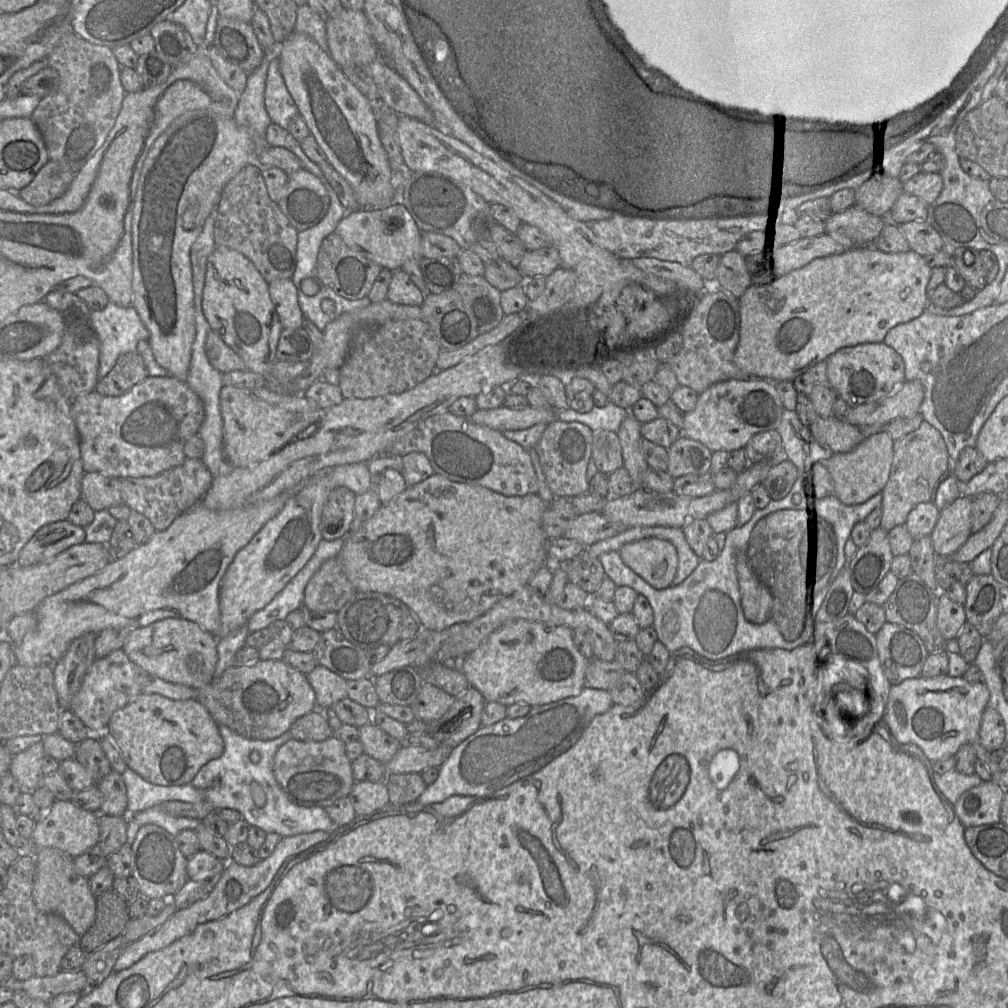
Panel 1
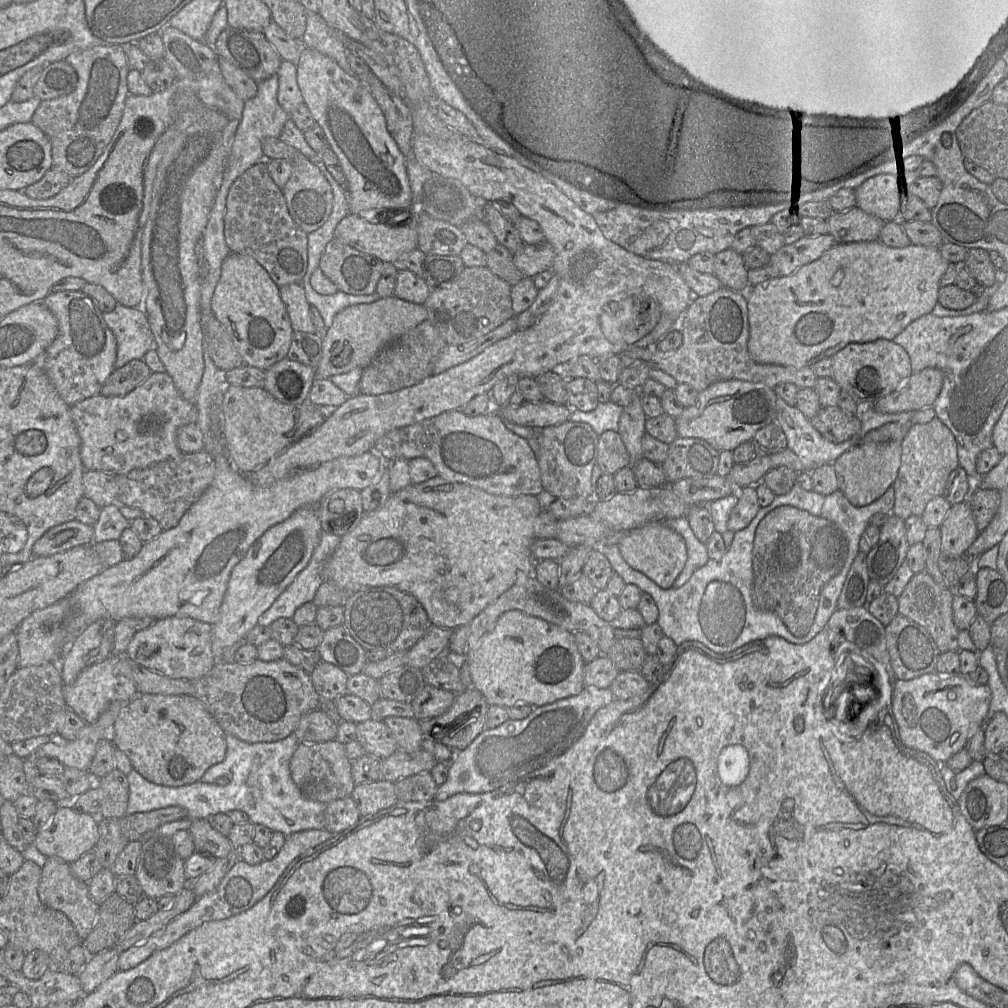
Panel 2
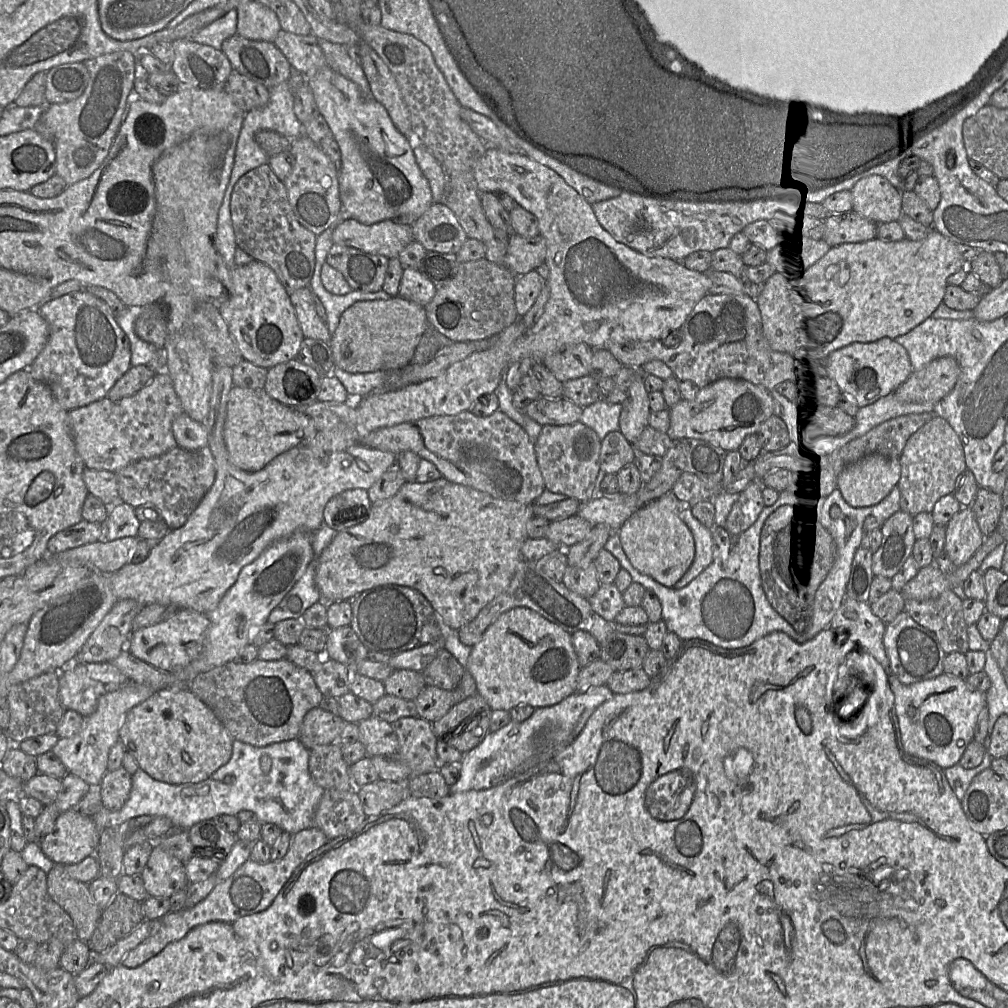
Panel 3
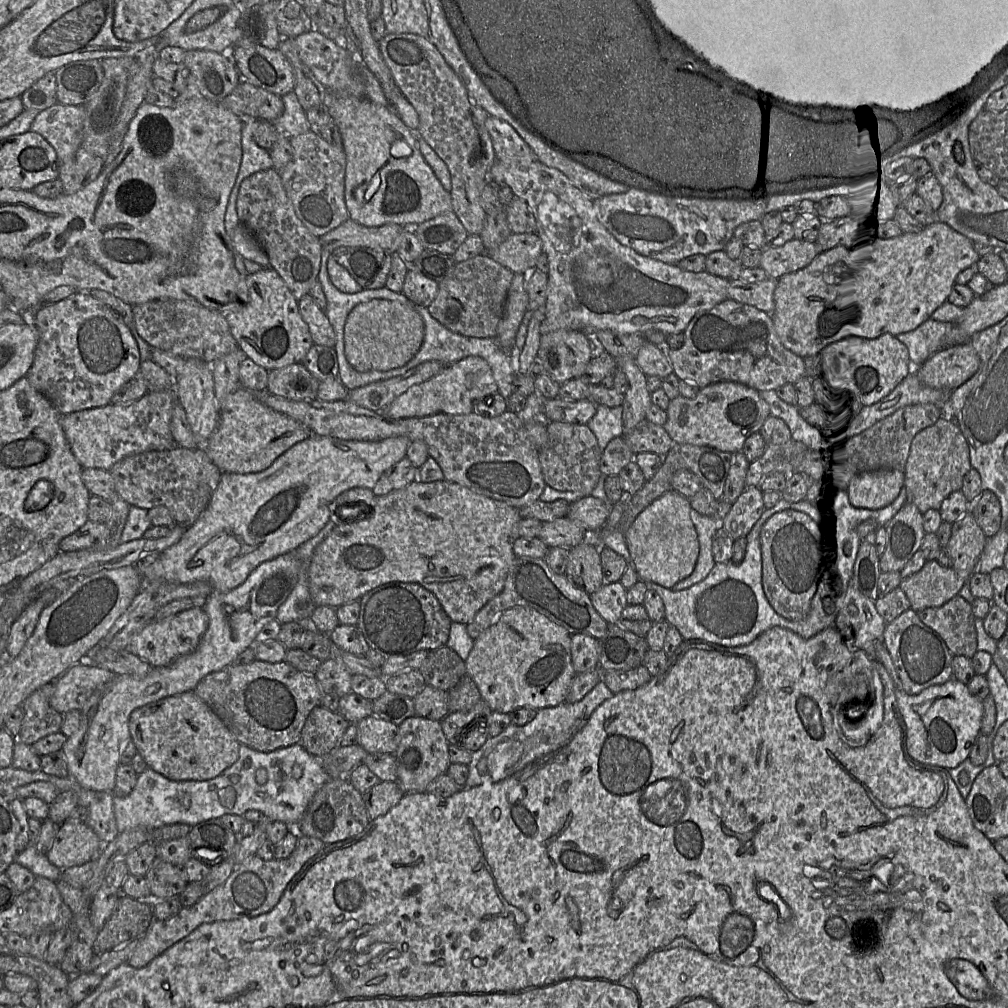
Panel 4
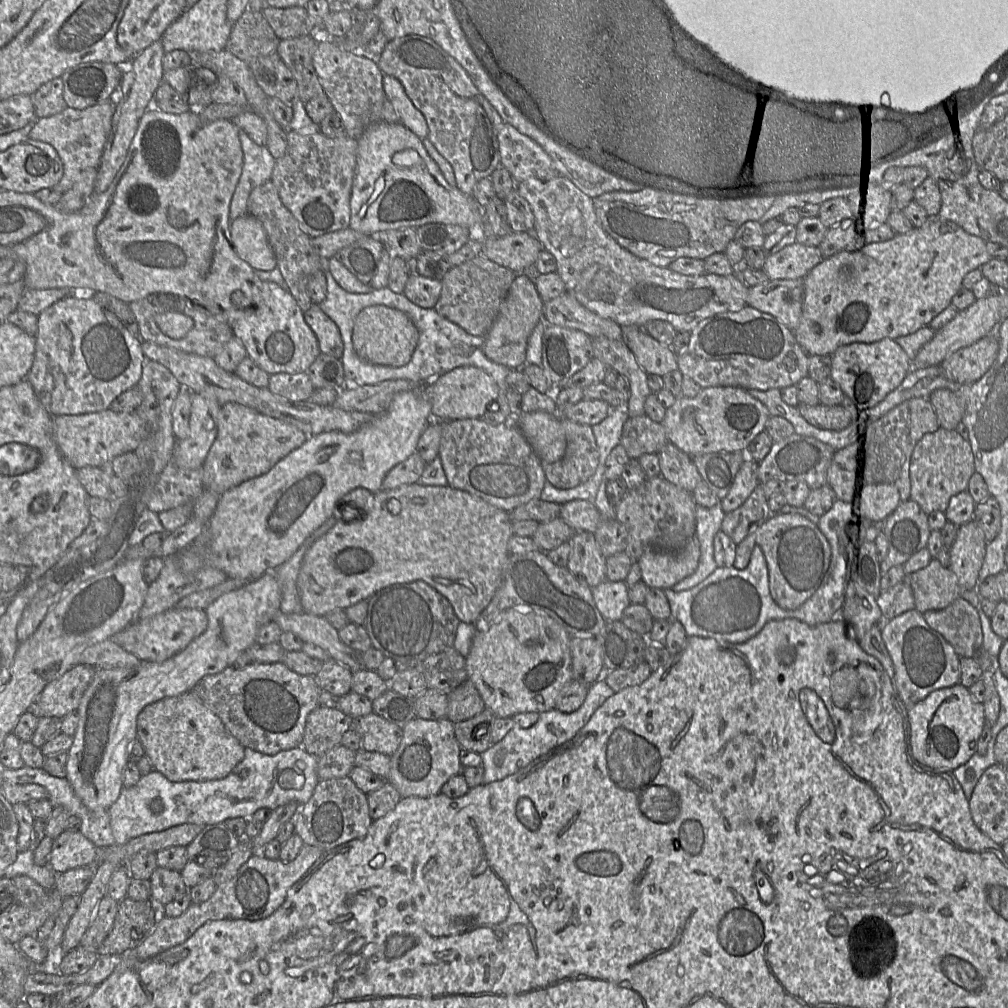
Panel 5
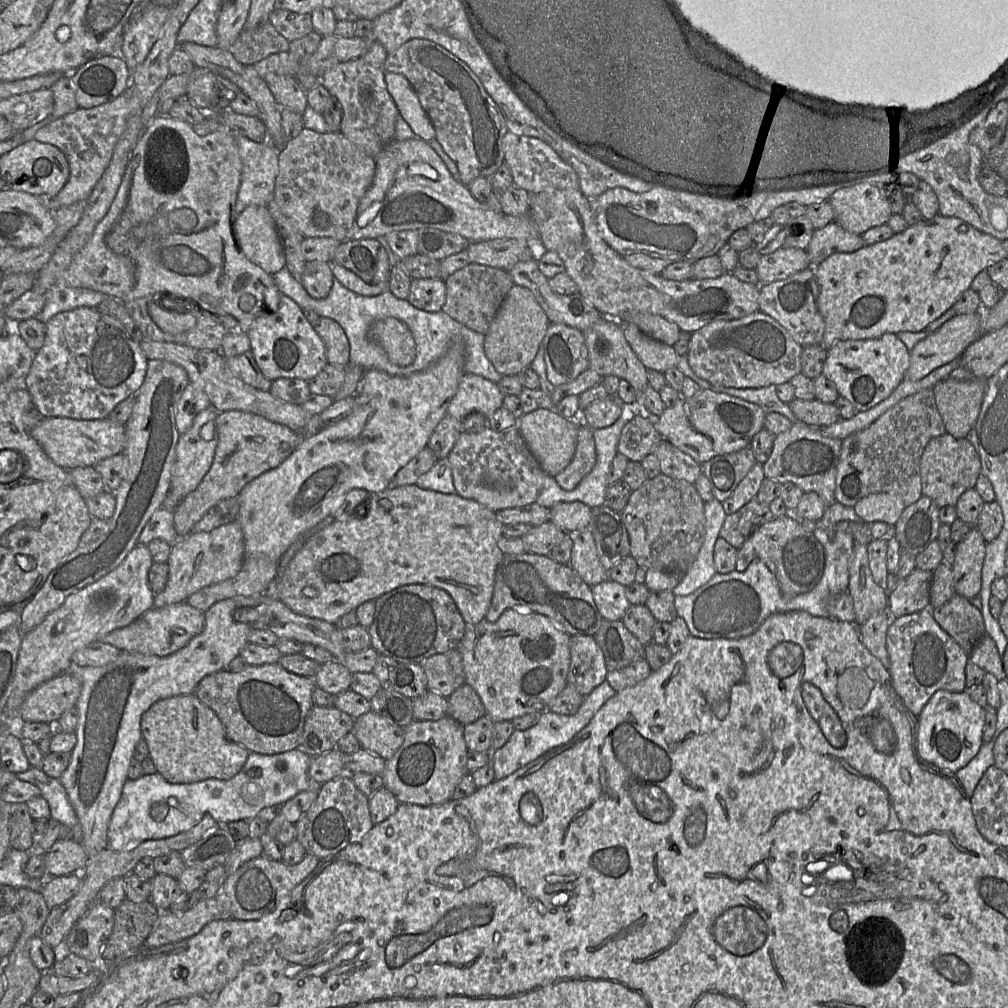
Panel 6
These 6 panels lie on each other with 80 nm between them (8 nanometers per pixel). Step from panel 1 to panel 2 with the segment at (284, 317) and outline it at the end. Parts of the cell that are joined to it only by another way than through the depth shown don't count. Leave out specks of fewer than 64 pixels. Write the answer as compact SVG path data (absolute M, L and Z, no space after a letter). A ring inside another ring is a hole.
M290 283L279 288L292 328L295 331L315 333L315 326L310 315L310 304L305 289L300 283Z

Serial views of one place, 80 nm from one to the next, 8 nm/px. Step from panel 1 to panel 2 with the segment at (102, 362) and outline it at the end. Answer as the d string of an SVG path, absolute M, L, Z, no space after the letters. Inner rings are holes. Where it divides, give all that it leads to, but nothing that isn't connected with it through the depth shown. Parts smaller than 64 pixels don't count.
M117 304L112 311L103 312L103 318L114 333L117 343L115 368L123 366L133 359L143 359L147 351L155 348L154 336L143 307L127 307Z

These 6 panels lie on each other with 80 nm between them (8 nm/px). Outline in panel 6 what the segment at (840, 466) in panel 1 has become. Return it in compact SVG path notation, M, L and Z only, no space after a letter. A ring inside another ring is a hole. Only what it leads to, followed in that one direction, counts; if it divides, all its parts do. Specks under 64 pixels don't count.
M882 492L862 498L853 508L862 521L868 524L885 522L893 526L905 507L904 501L899 495Z

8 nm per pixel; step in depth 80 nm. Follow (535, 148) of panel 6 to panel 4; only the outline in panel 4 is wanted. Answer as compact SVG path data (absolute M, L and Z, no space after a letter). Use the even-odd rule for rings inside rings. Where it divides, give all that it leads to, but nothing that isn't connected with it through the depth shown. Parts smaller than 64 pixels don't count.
M489 116L485 127L492 141L496 160L519 168L527 168L536 161L530 147L508 123Z

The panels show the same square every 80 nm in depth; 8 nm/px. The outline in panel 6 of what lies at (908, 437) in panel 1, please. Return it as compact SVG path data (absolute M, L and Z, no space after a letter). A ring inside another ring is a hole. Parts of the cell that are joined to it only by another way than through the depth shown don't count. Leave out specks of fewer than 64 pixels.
M948 432L930 439L920 458L920 476L922 495L931 498L939 508L955 506L959 497L967 490L974 488L981 474L979 454L966 438L956 438Z

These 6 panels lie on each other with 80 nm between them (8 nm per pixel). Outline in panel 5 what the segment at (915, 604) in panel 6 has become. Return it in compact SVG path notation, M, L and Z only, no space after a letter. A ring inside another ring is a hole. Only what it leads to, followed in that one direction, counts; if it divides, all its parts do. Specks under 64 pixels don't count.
M902 580L892 588L882 591L876 599L883 620L891 620L915 608L913 590L908 581Z

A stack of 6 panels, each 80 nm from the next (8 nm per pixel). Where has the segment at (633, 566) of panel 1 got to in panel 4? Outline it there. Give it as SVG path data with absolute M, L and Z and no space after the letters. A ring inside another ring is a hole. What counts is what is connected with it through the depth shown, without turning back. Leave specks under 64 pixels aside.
M671 489L638 514L624 533L624 538L630 553L631 564L635 567L639 580L653 582L671 589L676 583L693 573L699 556L700 546L696 528L690 517L691 510L690 500Z

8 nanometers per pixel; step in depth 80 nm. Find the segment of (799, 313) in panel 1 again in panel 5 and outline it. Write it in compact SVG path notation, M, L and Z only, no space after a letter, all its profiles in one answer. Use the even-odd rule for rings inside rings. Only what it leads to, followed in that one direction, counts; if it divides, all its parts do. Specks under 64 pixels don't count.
M939 218L891 240L838 252L804 277L802 315L794 337L808 355L831 356L842 345L912 334L951 304L967 273L992 258L983 239Z

